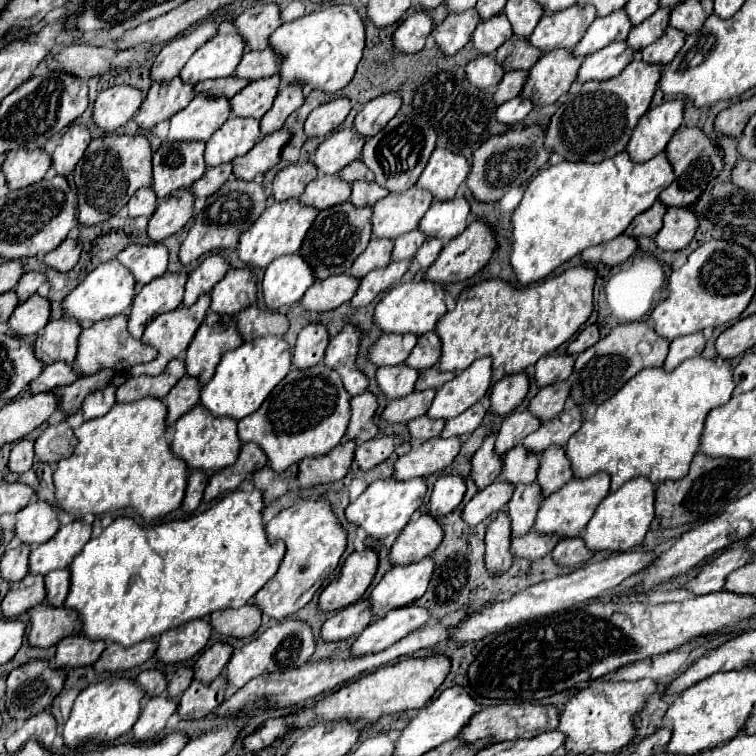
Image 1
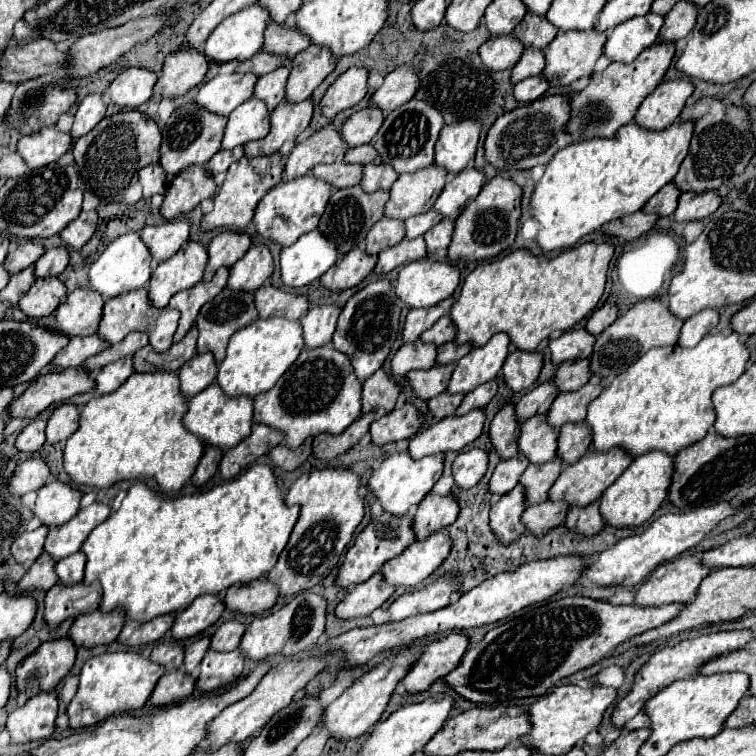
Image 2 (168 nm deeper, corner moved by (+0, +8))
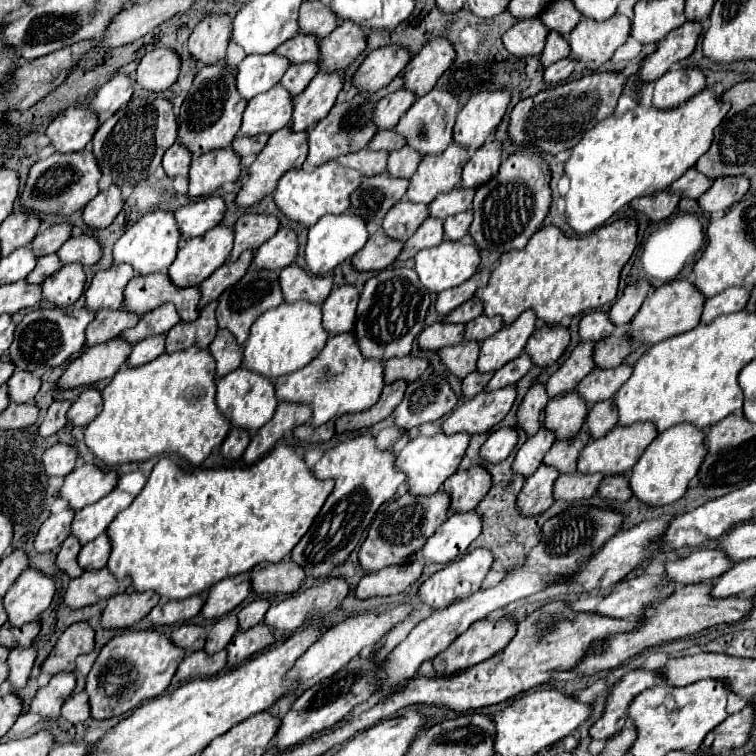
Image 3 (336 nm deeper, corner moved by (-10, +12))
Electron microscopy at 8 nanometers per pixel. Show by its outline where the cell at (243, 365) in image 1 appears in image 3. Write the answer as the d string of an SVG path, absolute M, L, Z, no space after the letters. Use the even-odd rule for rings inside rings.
M310 302L280 304L274 310L266 310L250 328L250 336L244 344L242 368L266 376L270 380L304 368L314 356L318 356L318 352L328 340L328 332L322 328L320 318L320 304Z

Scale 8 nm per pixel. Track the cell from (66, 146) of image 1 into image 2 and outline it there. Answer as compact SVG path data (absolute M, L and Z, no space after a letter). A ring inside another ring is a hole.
M88 94L84 100L80 100L72 126L72 138L76 140L96 128L96 124L106 116L106 108L108 100L102 94Z

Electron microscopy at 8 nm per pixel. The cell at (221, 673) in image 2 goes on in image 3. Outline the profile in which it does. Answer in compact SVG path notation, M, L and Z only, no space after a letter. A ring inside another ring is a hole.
M262 624L250 628L246 632L238 632L230 640L230 644L226 648L226 652L228 652L228 664L226 664L226 668L228 670L236 668L238 664L242 664L244 660L248 660L256 652L268 648L270 644L274 644L274 634L266 626L262 626Z

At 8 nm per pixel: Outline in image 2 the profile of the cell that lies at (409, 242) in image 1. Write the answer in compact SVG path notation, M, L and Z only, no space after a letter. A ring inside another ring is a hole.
M430 210L430 212L424 212L424 214L418 214L418 216L412 216L406 220L406 238L416 238L416 236L422 236L426 234L434 224L438 224L444 216L436 210Z

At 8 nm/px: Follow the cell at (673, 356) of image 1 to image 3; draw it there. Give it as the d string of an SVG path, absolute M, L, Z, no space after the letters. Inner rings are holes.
M726 288L726 292L720 292L718 296L712 296L704 304L702 322L710 324L714 318L722 314L732 314L744 310L746 302L750 298L750 290L746 288Z

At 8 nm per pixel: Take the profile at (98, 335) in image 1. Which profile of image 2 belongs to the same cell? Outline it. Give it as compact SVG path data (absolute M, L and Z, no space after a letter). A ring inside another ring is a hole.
M144 286L144 288L138 288L138 290L132 290L132 292L126 292L122 296L114 296L114 298L106 300L104 316L102 316L100 326L98 326L98 336L104 336L104 340L108 340L110 344L116 344L128 332L140 330L140 332L150 334L150 346L156 346L158 352L164 352L172 344L172 338L174 338L174 332L178 326L178 318L180 318L180 312L176 308L152 306L152 302L148 298L148 288Z

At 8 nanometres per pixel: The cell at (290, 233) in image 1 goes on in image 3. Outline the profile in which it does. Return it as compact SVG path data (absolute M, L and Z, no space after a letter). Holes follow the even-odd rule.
M330 160L316 168L298 168L286 172L274 190L274 202L288 220L298 222L304 228L310 228L326 214L342 214L344 210L348 210L350 206L348 198L358 188L360 182L362 182L360 172L344 168L336 160Z

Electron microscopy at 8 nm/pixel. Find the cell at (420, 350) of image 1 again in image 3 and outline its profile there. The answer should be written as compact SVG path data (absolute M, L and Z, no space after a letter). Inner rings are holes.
M468 300L466 304L462 304L460 308L456 308L454 312L450 312L448 316L444 316L444 324L468 324L470 320L478 318L482 314L482 304L480 302L472 302Z

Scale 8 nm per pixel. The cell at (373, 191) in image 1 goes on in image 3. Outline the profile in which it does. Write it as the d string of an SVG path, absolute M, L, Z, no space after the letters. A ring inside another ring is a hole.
M404 146L404 148L394 150L394 152L388 154L388 166L386 166L386 172L388 172L390 176L410 178L410 176L416 172L420 160L422 160L422 156L420 156L416 150Z

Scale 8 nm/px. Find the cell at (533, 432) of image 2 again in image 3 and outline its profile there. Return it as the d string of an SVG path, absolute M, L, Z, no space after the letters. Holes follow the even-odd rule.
M576 392L556 396L546 406L544 428L556 434L556 440L576 436L588 414L588 404Z

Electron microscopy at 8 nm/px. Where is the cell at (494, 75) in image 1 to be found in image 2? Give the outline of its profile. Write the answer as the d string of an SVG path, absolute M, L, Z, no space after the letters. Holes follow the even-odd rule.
M512 34L494 36L480 46L480 56L482 56L484 64L492 70L514 68L514 64L520 60L522 52L524 52L524 44L520 40L516 40Z

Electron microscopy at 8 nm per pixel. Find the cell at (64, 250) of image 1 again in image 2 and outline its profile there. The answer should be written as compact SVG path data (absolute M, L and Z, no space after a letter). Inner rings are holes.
M82 210L80 216L72 220L68 228L64 228L64 232L60 232L60 236L68 246L72 246L74 250L80 250L96 232L96 224L98 224L96 210L90 210L90 212Z

